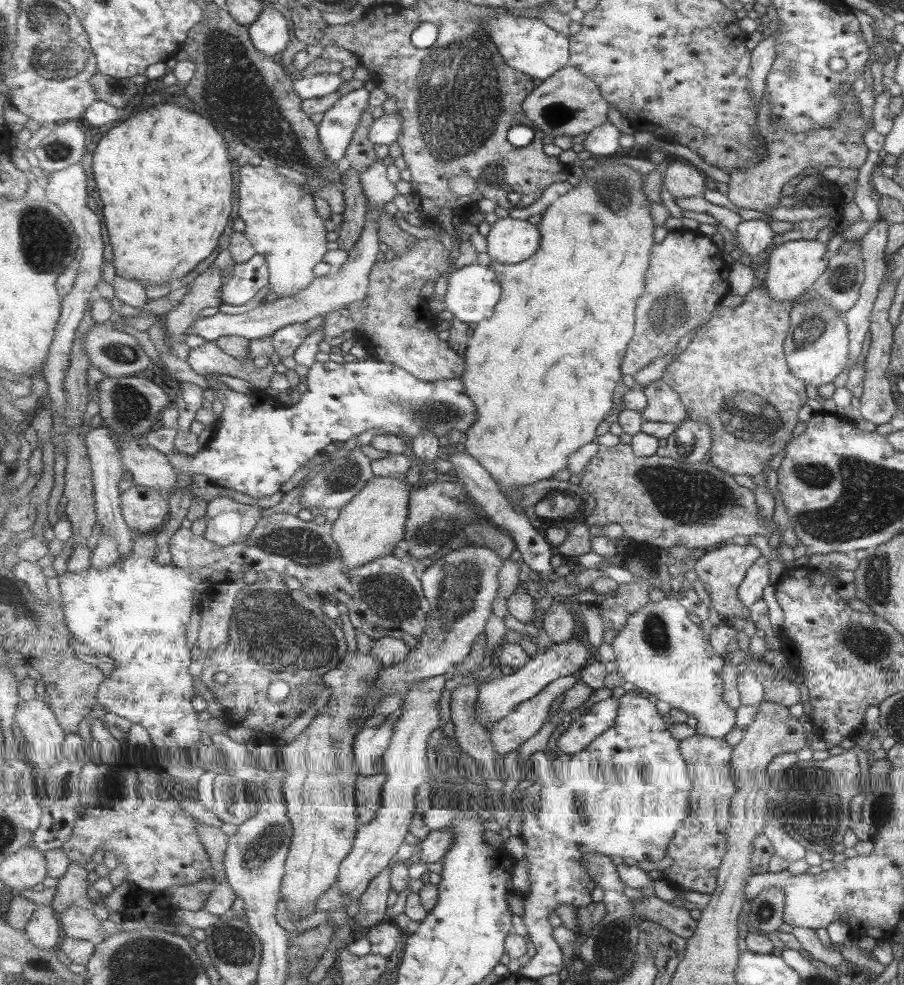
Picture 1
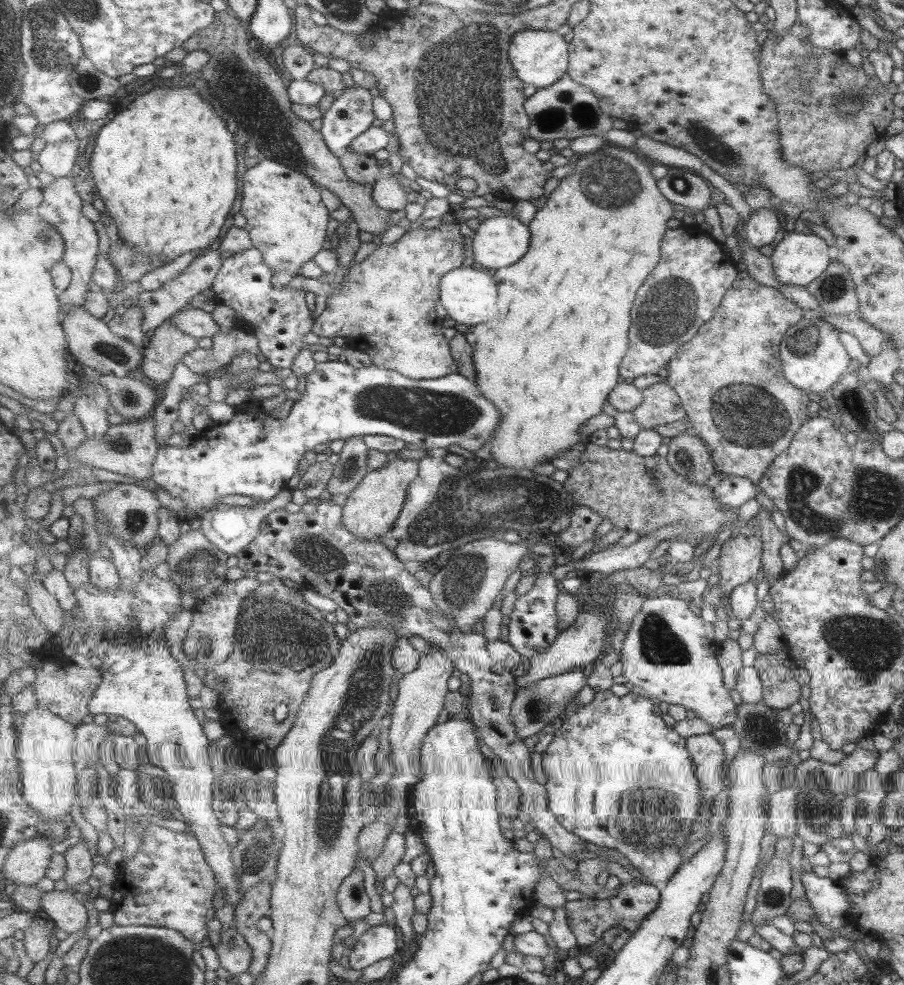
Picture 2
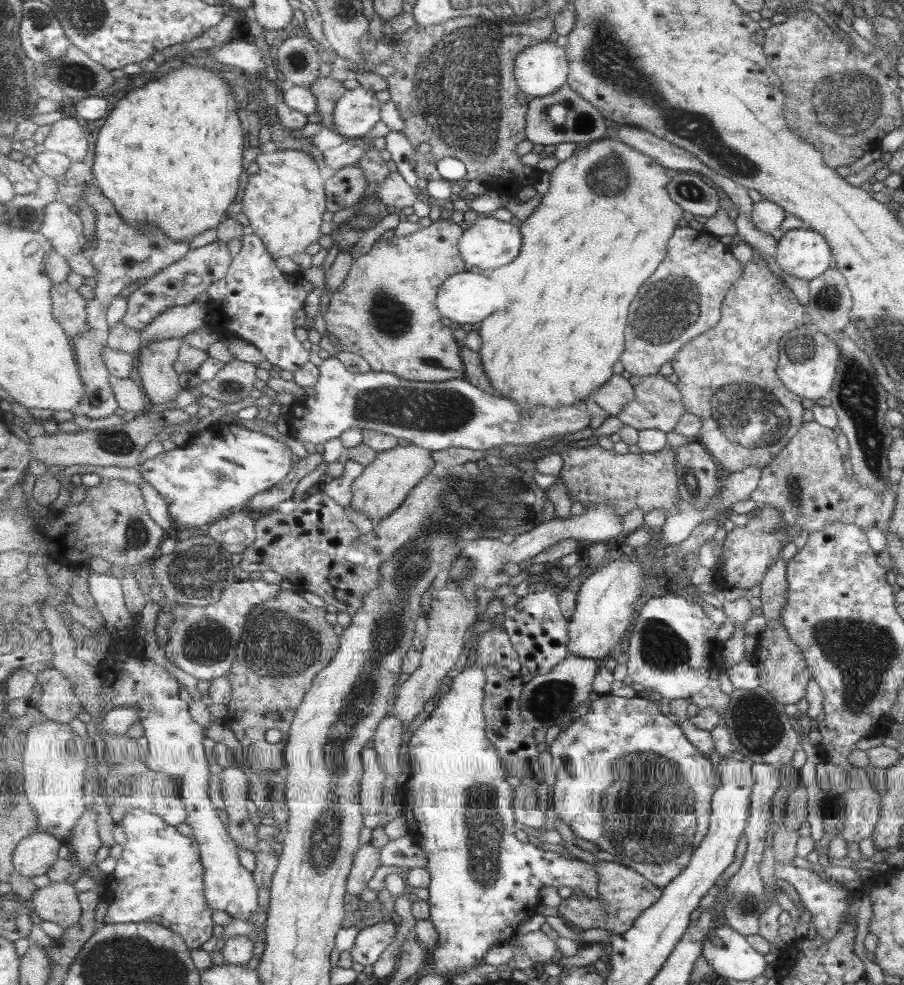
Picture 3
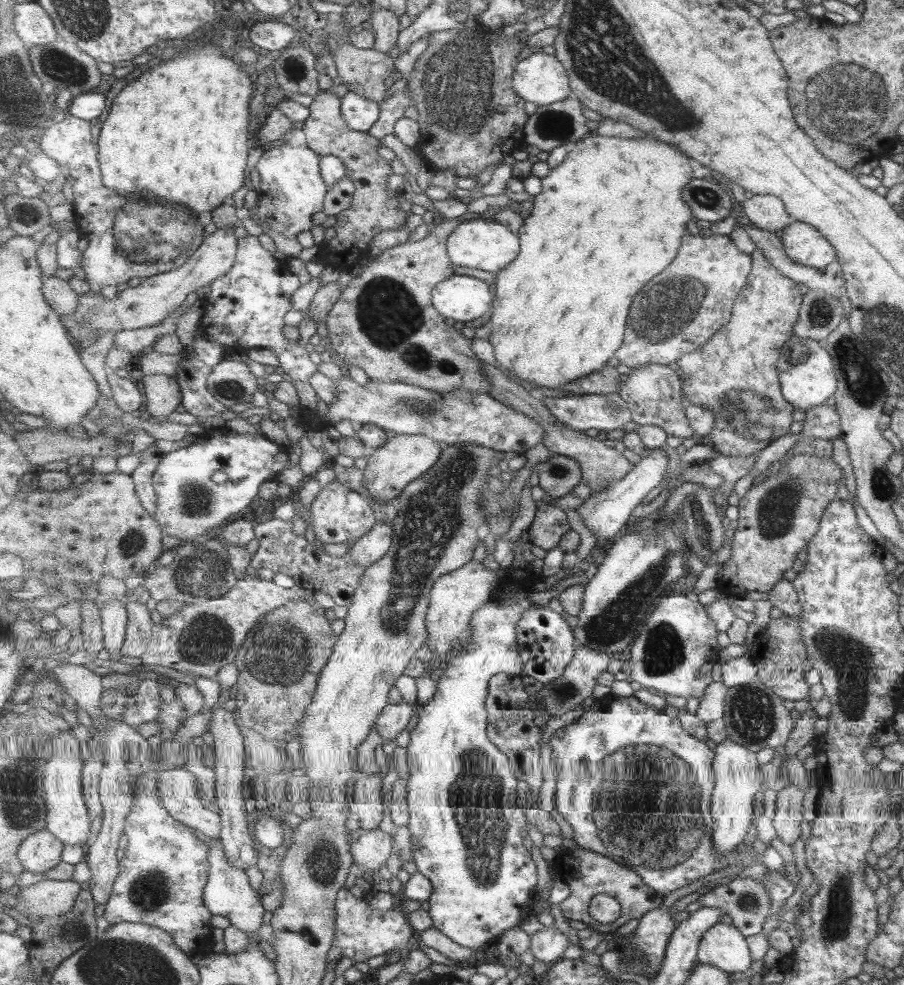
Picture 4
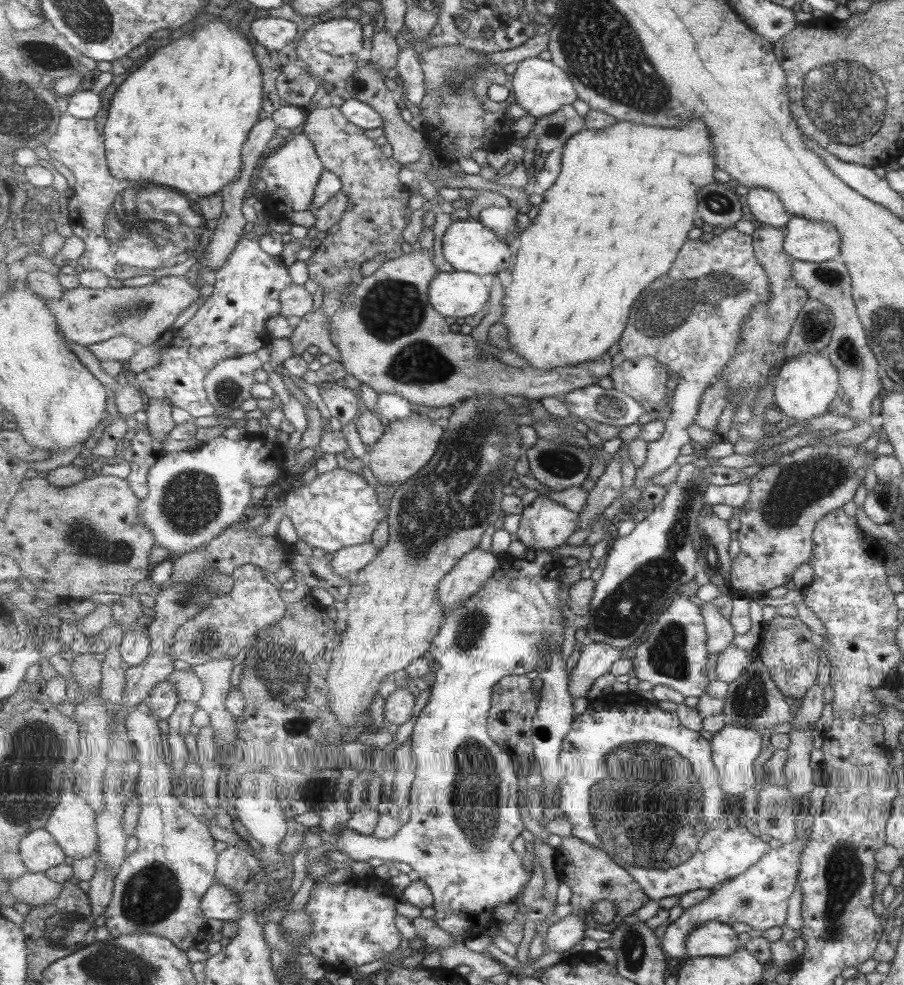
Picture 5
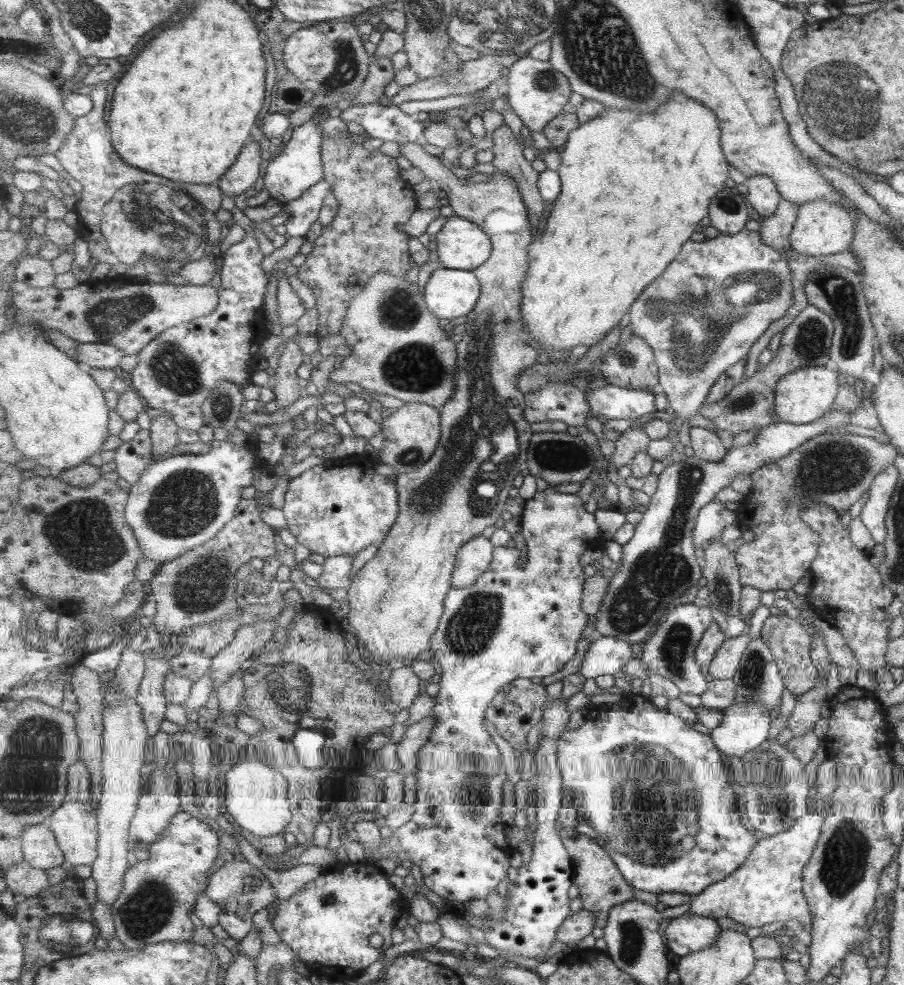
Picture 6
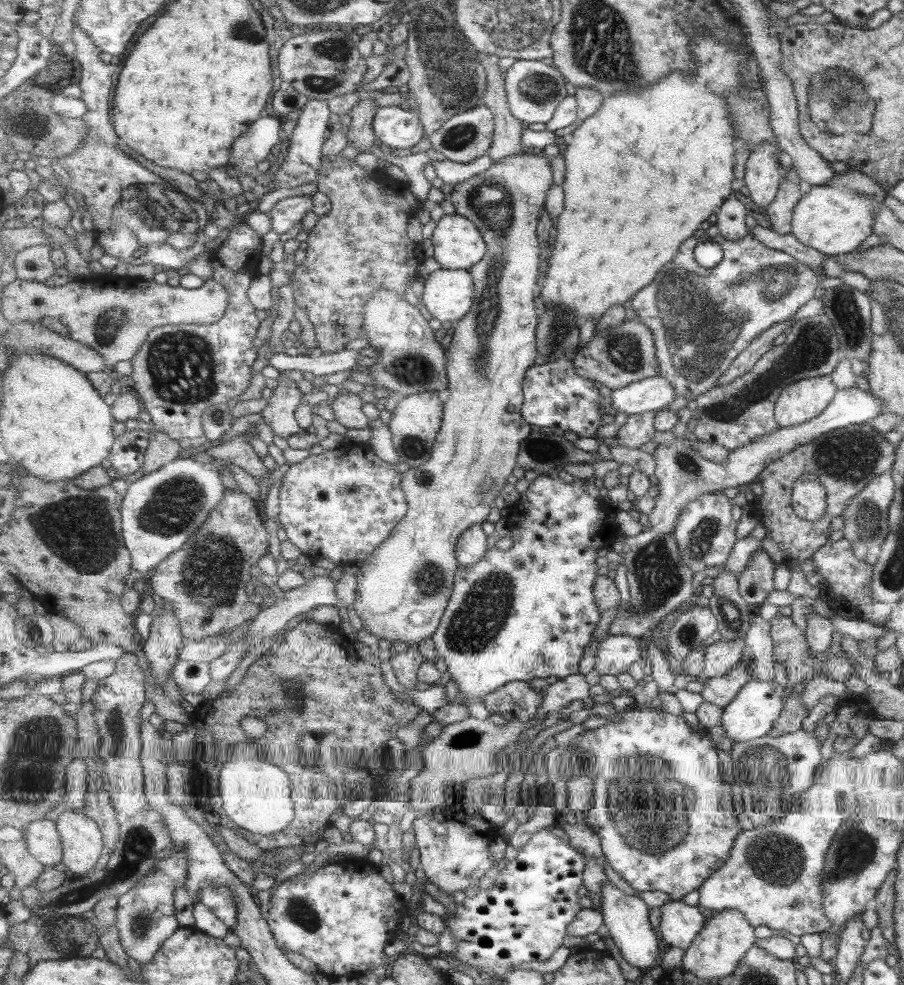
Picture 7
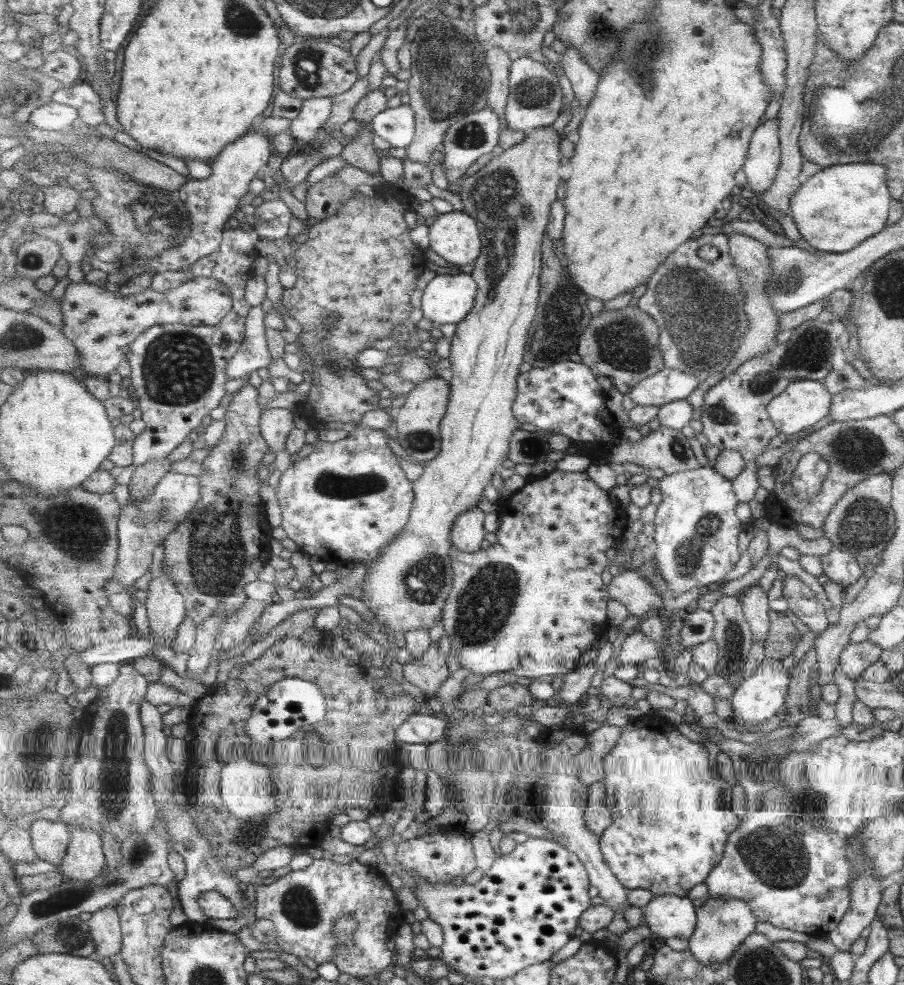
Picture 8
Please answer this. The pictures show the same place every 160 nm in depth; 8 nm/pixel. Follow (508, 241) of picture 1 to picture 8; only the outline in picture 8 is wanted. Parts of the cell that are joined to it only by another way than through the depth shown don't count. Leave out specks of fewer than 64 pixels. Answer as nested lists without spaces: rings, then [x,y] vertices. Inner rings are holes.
[[[465,211],[438,215],[429,226],[429,248],[455,266],[474,265],[484,250],[477,221]]]

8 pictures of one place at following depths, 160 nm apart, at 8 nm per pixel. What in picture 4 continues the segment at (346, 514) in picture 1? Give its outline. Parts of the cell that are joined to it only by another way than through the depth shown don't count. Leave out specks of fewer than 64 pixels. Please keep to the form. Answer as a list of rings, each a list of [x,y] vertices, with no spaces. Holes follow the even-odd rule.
[[[391,434],[383,446],[372,450],[367,457],[363,491],[383,506],[391,498],[399,498],[409,483],[423,476],[441,458],[443,451],[442,443],[430,436]]]

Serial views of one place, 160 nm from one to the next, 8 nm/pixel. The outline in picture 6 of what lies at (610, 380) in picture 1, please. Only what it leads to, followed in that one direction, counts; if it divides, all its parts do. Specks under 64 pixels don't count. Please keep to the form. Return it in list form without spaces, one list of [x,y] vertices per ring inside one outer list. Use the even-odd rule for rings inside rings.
[[[675,92],[669,100],[671,100],[669,104],[663,104],[657,112],[651,112],[651,114],[606,107],[597,118],[582,124],[577,130],[573,130],[561,150],[563,160],[558,172],[562,178],[562,193],[554,202],[544,229],[539,232],[538,236],[534,237],[534,243],[529,246],[529,277],[525,279],[525,283],[521,284],[521,290],[523,290],[521,314],[525,318],[525,328],[527,328],[529,336],[545,348],[545,350],[539,351],[541,364],[551,362],[549,360],[551,350],[568,350],[570,352],[579,344],[591,347],[597,341],[607,338],[609,332],[613,331],[621,322],[621,318],[630,312],[633,304],[636,304],[636,301],[643,294],[643,290],[669,268],[667,264],[671,264],[679,256],[679,252],[683,250],[683,244],[691,241],[691,236],[697,232],[701,220],[705,216],[709,216],[713,197],[726,189],[725,184],[729,180],[730,162],[725,158],[723,148],[721,148],[722,128],[717,120],[717,115],[711,108],[705,108],[705,104],[685,96],[683,92]]]

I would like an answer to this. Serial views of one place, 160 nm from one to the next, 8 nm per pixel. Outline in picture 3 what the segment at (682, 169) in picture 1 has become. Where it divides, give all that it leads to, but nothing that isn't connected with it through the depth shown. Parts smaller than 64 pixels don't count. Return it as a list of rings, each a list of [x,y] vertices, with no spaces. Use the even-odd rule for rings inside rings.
[[[682,172],[673,177],[668,186],[670,195],[686,212],[713,218],[721,208],[719,192],[701,180],[700,174]]]

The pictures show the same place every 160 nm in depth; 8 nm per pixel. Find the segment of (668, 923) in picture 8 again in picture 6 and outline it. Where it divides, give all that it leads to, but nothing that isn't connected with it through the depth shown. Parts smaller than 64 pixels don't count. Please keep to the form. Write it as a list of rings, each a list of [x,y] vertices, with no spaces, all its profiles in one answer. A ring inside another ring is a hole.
[[[688,910],[670,919],[665,930],[666,945],[679,957],[686,957],[713,946],[720,938],[720,930],[717,919],[697,916]]]

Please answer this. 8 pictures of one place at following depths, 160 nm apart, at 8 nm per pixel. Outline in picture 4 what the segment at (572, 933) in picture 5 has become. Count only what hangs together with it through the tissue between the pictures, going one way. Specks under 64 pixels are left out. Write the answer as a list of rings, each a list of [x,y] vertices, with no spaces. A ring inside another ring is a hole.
[[[553,926],[535,932],[531,939],[532,954],[544,963],[563,959],[567,947],[571,945],[567,936]]]

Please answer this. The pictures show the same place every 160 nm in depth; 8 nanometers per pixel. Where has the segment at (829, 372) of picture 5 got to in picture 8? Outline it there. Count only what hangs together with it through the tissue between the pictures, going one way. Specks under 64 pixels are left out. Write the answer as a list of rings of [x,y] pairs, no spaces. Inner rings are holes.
[[[798,380],[769,404],[769,418],[783,434],[795,434],[827,416],[832,394],[820,381]]]

